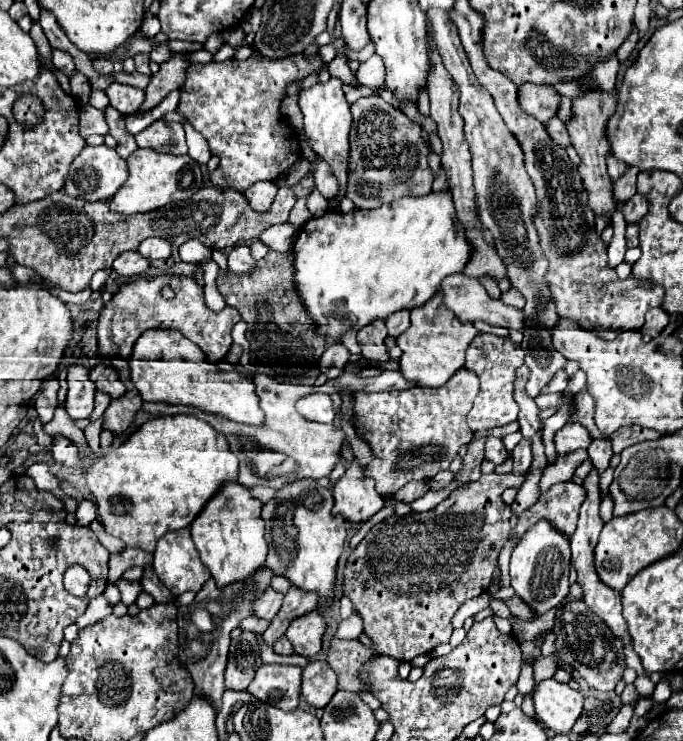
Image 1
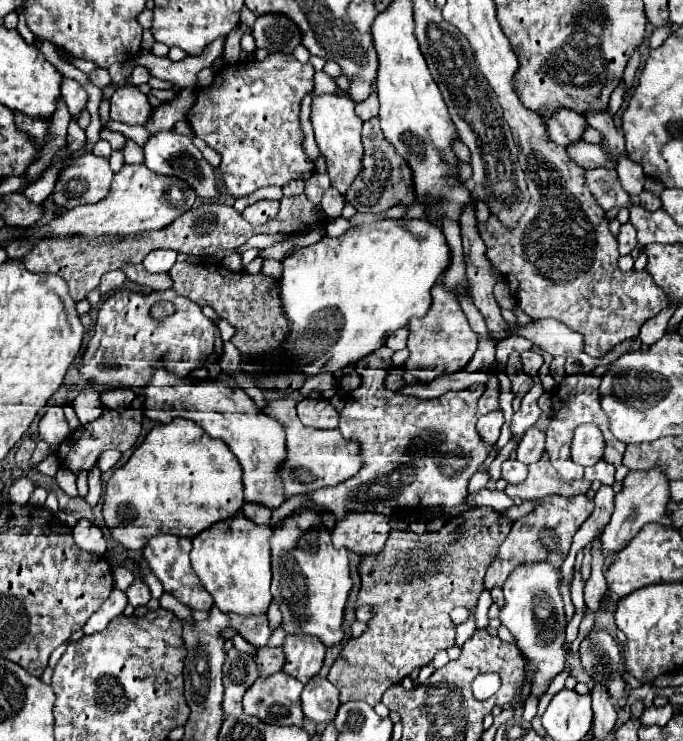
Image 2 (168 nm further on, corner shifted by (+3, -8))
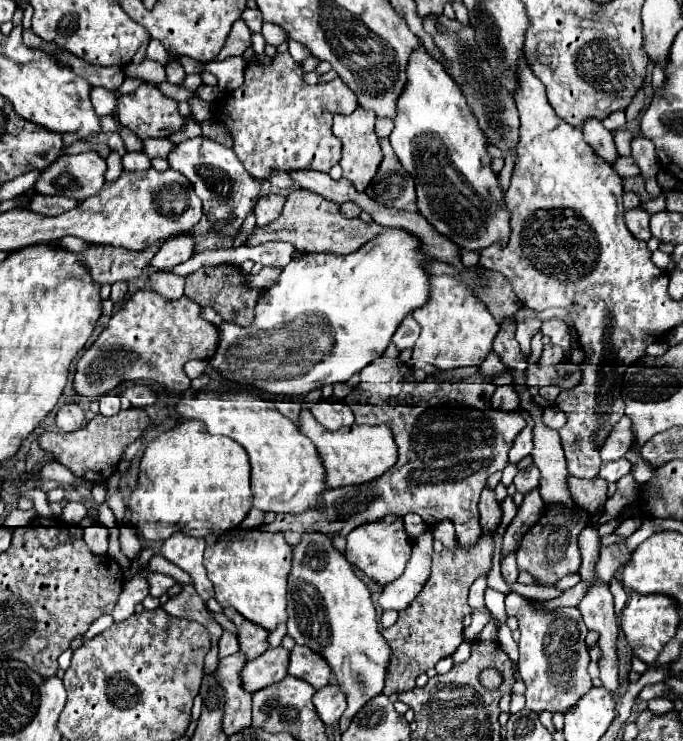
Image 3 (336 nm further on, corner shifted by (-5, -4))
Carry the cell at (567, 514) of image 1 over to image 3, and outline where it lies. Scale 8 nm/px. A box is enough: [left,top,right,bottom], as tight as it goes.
[517,506,589,586]

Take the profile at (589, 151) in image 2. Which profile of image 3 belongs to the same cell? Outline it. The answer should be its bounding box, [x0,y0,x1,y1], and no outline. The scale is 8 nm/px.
[613,158,641,178]

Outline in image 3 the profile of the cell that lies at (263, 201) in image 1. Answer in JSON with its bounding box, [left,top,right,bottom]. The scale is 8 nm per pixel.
[255,194,285,226]

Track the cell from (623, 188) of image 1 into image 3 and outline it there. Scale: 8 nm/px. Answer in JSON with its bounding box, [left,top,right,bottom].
[631,136,659,180]

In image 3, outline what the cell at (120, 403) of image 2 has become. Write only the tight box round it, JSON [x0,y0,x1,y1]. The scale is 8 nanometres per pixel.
[123,384,157,408]

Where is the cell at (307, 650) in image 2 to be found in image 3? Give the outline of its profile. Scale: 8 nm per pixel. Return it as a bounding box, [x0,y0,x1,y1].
[289,644,331,688]

